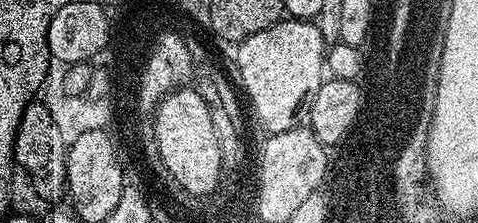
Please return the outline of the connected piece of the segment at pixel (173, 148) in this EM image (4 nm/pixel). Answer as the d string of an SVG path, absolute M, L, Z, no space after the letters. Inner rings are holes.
M181 87L167 93L156 106L154 116L154 133L173 175L180 177L183 185L188 185L188 190L195 193L210 191L212 185L220 186L220 136L214 131L214 119L210 119L206 99L198 95L196 88Z

